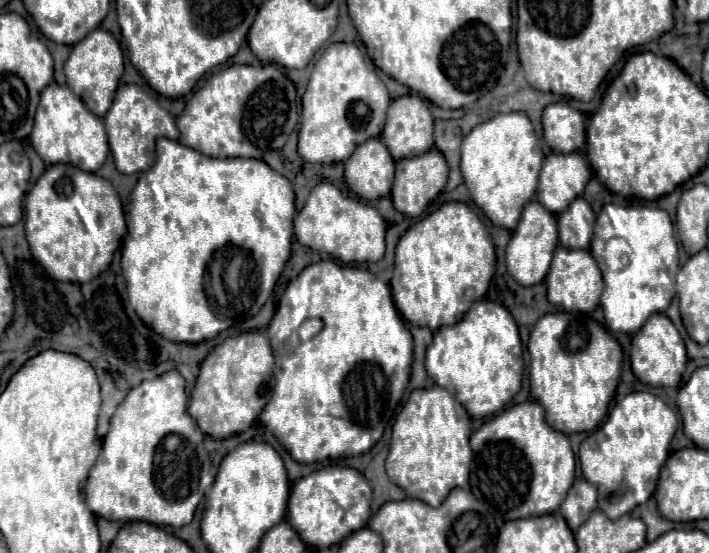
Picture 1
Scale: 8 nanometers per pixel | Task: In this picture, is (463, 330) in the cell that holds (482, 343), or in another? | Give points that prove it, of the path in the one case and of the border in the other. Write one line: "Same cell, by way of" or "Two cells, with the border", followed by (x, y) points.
Same cell, by way of (471, 335)

